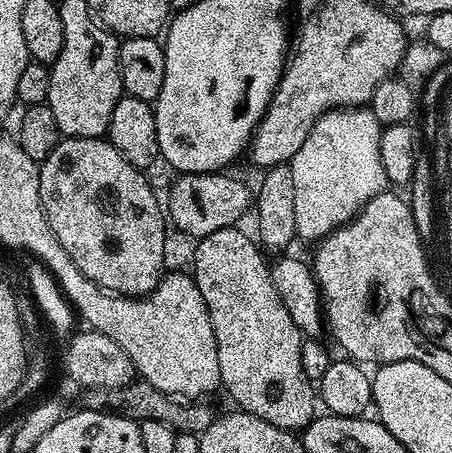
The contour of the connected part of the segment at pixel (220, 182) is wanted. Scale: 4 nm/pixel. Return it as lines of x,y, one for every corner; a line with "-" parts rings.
231,172
182,173
168,189
166,213
172,221
191,239
199,239
214,231
236,227
242,215
253,208
254,193
244,181
231,177

